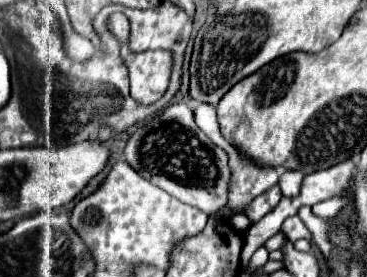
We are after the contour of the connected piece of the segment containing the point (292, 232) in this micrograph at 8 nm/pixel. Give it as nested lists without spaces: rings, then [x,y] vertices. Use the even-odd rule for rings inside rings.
[[[295,215],[295,217],[289,217],[289,219],[283,223],[281,231],[287,235],[287,239],[289,239],[291,243],[295,243],[297,239],[307,239],[307,241],[311,241],[311,231],[303,225],[303,221],[301,221],[297,215]]]

